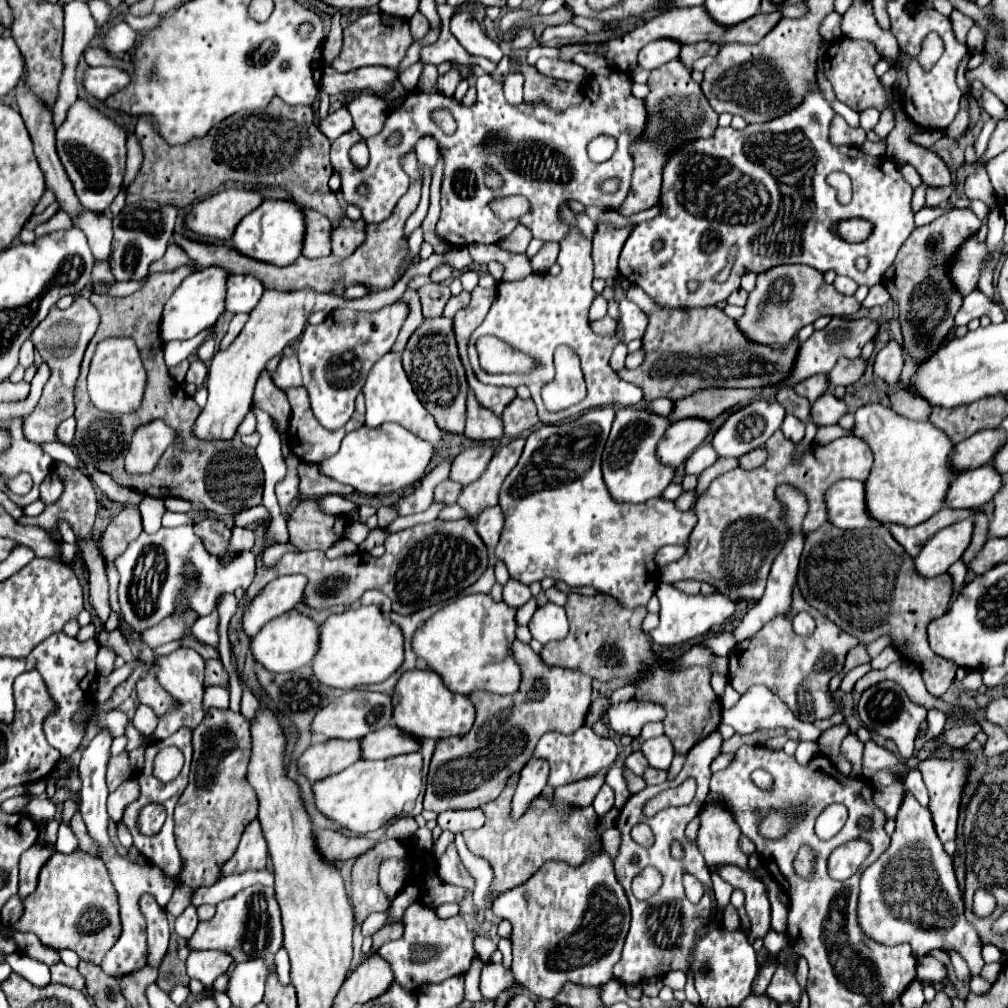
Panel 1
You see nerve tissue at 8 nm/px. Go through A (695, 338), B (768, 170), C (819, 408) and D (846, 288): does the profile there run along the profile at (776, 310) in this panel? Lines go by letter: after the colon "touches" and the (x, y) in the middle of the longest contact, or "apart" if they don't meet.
A: touches (756, 340)
B: touches (794, 263)
C: apart
D: touches (840, 292)

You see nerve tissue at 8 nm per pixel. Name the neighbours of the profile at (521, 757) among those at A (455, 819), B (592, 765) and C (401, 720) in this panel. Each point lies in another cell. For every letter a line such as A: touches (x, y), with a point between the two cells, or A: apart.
A: touches (459, 809)
B: touches (556, 732)
C: touches (470, 727)

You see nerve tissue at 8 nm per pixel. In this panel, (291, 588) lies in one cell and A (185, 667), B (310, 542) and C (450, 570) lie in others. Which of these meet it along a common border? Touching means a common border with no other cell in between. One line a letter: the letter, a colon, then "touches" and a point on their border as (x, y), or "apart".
A: apart
B: apart
C: touches (287, 574)

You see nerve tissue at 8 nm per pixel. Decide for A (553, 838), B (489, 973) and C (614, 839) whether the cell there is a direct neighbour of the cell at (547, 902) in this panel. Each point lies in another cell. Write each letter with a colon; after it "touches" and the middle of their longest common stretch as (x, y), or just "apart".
A: touches (542, 865)
B: touches (514, 976)
C: touches (606, 852)

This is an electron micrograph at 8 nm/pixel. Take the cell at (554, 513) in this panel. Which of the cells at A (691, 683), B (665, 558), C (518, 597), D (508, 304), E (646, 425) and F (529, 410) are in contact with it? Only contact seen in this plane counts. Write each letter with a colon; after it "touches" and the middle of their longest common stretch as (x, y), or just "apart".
A: touches (618, 603)
B: touches (663, 546)
C: touches (520, 580)
D: touches (576, 417)
E: touches (624, 501)
F: touches (532, 429)

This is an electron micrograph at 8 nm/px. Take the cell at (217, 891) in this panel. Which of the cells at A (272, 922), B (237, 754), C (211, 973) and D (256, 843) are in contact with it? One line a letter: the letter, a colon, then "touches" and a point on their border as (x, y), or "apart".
A: touches (245, 888)
B: touches (201, 886)
C: apart
D: touches (243, 872)

